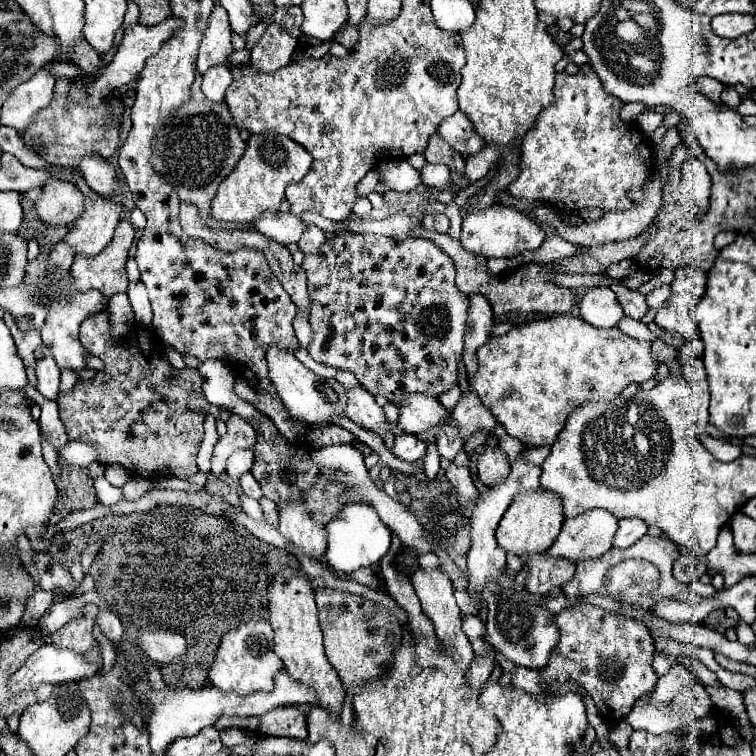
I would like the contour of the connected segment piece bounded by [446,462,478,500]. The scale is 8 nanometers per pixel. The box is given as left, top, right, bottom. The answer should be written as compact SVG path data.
M450 462L450 466L446 468L446 478L450 480L450 484L464 496L468 496L470 500L474 500L478 496L478 490L476 486L472 484L472 478L470 478L470 472L466 466L460 466L456 462Z

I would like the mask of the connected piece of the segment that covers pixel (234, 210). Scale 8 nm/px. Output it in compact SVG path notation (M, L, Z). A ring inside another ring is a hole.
M262 132L252 134L246 144L248 146L244 156L238 160L230 176L220 184L216 198L212 200L212 216L216 220L250 224L264 210L276 212L280 200L284 198L284 188L292 182L302 180L310 170L312 156L306 152L306 148L288 140L288 136L282 136L278 132Z

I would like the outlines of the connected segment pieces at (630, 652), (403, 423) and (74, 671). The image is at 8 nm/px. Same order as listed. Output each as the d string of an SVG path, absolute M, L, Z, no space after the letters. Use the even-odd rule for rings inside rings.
M574 604L554 618L560 628L560 642L552 651L548 664L540 670L544 681L555 680L563 684L573 680L582 684L592 696L604 722L614 724L624 720L632 704L640 696L650 694L658 682L658 676L650 666L656 650L648 628L642 622L612 614L592 604Z
M414 394L408 396L404 404L394 402L398 406L398 424L404 432L409 434L419 434L440 424L444 418L446 410L436 398Z
M46 644L38 648L16 674L10 676L10 690L20 692L26 688L36 688L38 684L44 682L46 684L80 682L88 680L96 672L98 666L88 662L82 654Z

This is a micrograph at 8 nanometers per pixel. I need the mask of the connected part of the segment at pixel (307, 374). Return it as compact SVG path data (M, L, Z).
M268 348L266 352L266 362L270 368L270 382L274 384L278 396L282 398L288 414L294 420L314 424L314 426L328 426L332 414L344 412L346 408L346 390L342 384L338 384L334 378L322 378L308 370L296 356L294 352L286 352L282 348Z

